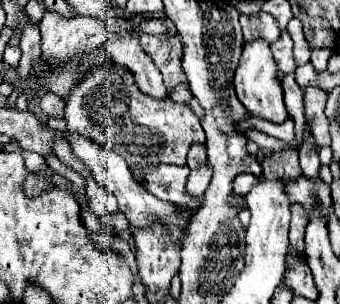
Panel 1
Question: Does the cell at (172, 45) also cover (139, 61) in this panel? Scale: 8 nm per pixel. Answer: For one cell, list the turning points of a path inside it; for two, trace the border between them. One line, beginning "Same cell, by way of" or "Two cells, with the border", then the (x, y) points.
Two cells, with the border (138, 37), (142, 49), (152, 58), (156, 67), (160, 70), (164, 85), (169, 90)

